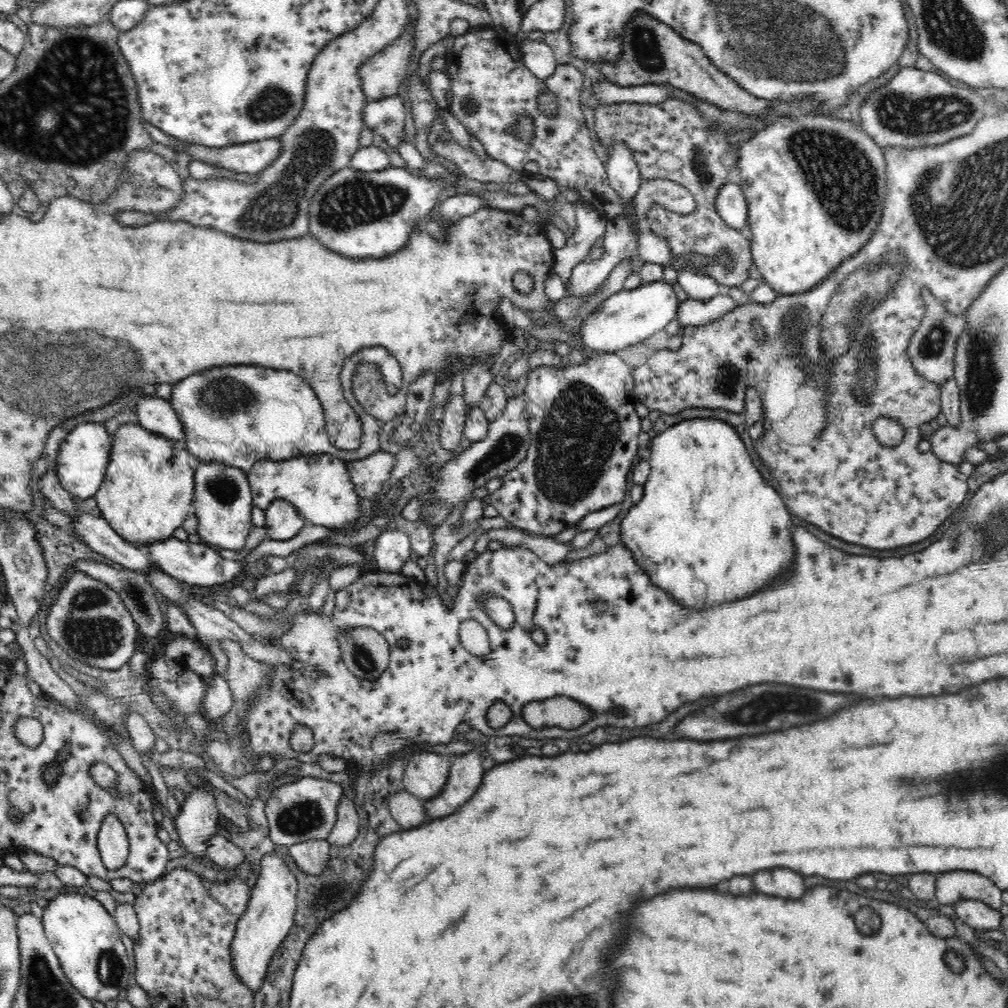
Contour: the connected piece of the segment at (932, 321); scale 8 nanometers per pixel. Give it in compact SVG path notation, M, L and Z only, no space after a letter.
M924 292L923 299L926 300L927 311L920 326L908 342L908 359L914 367L914 371L928 380L930 384L944 386L948 380L953 379L954 354L956 354L956 340L964 330L964 316L948 314L942 303L928 292Z

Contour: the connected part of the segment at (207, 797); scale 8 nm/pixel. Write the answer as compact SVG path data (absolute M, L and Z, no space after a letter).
M194 787L185 800L176 817L173 818L183 846L191 856L202 863L213 863L209 858L207 846L218 829L218 807L216 799L209 789Z

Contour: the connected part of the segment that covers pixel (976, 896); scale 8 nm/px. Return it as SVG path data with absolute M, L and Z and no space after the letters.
M950 870L935 874L935 894L942 905L955 906L963 900L988 903L1002 910L1001 888L989 878L971 870Z

